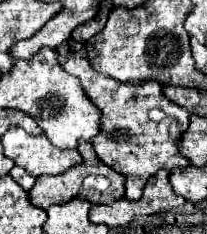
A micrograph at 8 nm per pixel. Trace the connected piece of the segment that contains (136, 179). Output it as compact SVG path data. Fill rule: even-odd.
M74 39L64 41L56 47L60 65L76 75L86 89L84 93L92 103L102 111L100 117L100 133L92 139L96 155L114 171L126 177L126 197L140 199L146 181L160 169L186 167L188 159L178 151L178 139L188 129L190 113L180 109L180 105L168 101L162 95L162 85L158 81L144 81L144 85L124 85L120 81L112 81L112 77L104 77L90 67L86 57L86 47Z

